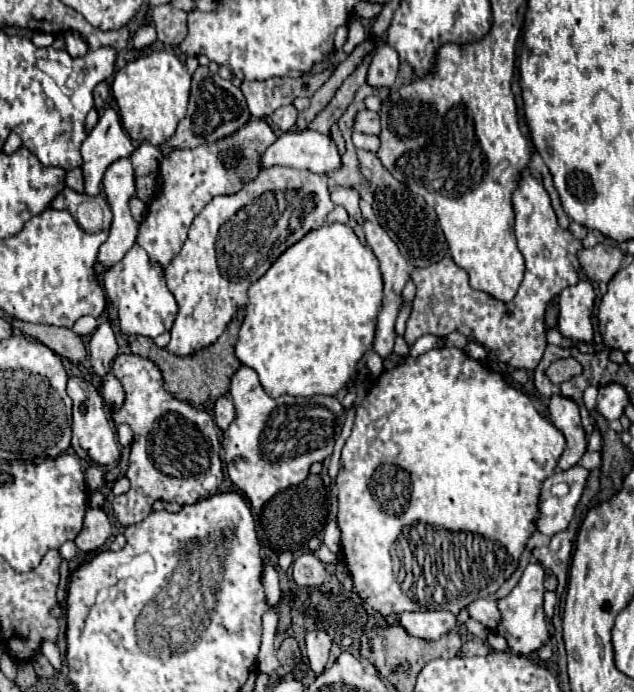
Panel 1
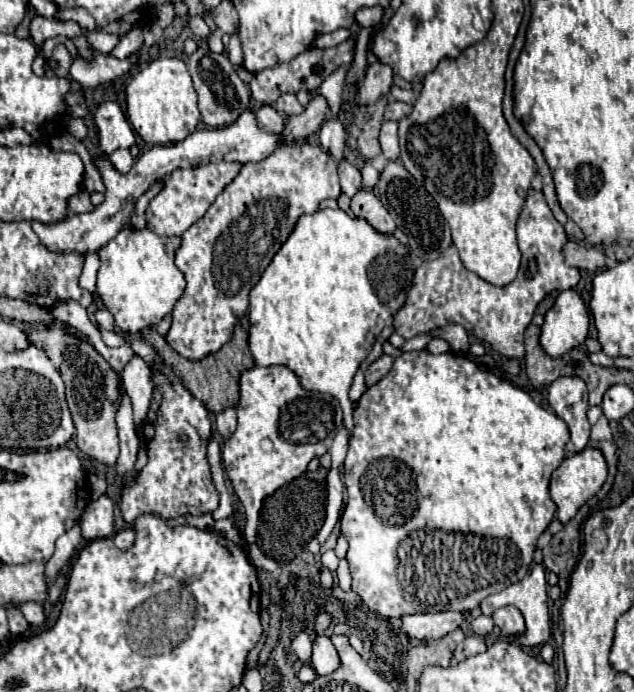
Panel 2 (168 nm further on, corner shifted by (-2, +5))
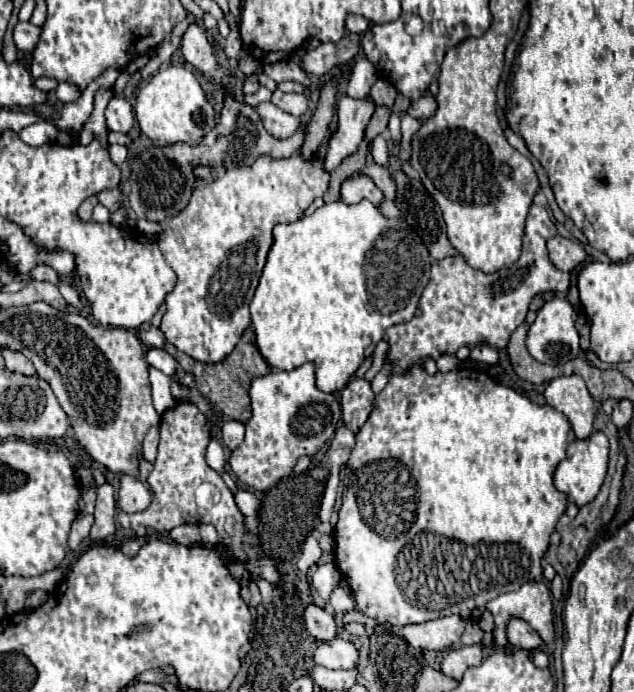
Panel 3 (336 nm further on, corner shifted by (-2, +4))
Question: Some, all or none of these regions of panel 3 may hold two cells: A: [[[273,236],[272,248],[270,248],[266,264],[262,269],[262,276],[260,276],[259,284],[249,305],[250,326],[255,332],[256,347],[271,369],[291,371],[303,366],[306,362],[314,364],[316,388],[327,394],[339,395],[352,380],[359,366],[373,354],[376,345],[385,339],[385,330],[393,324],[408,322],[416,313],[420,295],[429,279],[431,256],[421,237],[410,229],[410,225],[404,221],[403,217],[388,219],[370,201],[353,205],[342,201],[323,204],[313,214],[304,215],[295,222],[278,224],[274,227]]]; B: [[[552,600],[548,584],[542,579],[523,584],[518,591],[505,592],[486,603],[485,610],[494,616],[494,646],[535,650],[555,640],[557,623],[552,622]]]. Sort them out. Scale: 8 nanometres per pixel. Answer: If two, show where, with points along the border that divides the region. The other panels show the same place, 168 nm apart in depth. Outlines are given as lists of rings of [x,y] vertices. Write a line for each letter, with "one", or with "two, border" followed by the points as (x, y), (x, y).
A: one
B: two, border (507, 645), (505, 622), (513, 615), (521, 617), (534, 630), (544, 645)

